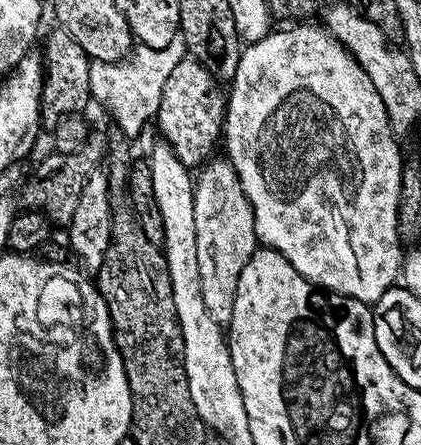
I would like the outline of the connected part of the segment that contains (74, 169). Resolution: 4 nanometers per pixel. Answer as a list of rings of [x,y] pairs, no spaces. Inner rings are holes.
[[[96,131],[89,132],[88,143],[83,145],[78,151],[73,153],[57,153],[55,151],[49,152],[50,155],[41,163],[36,169],[36,178],[33,181],[25,180],[22,185],[22,190],[24,189],[24,201],[22,197],[22,205],[25,210],[28,211],[39,211],[48,218],[49,222],[58,223],[60,227],[67,226],[68,222],[72,220],[74,215],[74,207],[80,205],[80,200],[82,199],[82,187],[86,187],[88,178],[93,176],[96,164],[98,166],[105,160],[105,142],[106,137],[102,132],[96,133]]]

